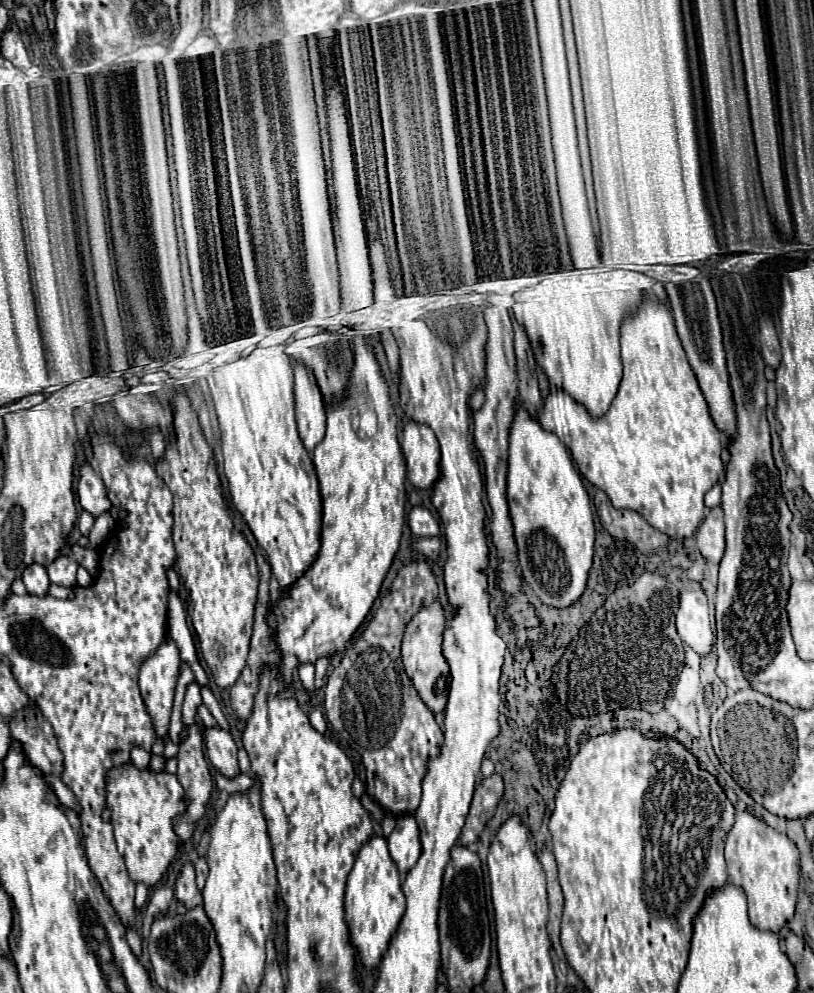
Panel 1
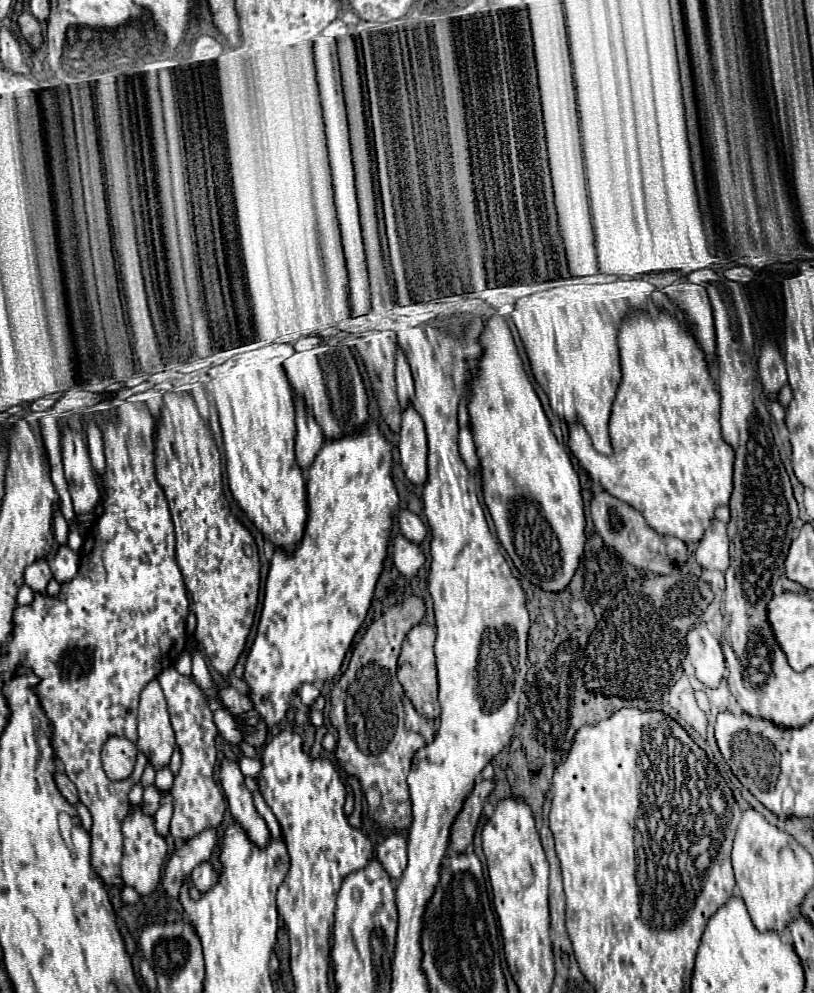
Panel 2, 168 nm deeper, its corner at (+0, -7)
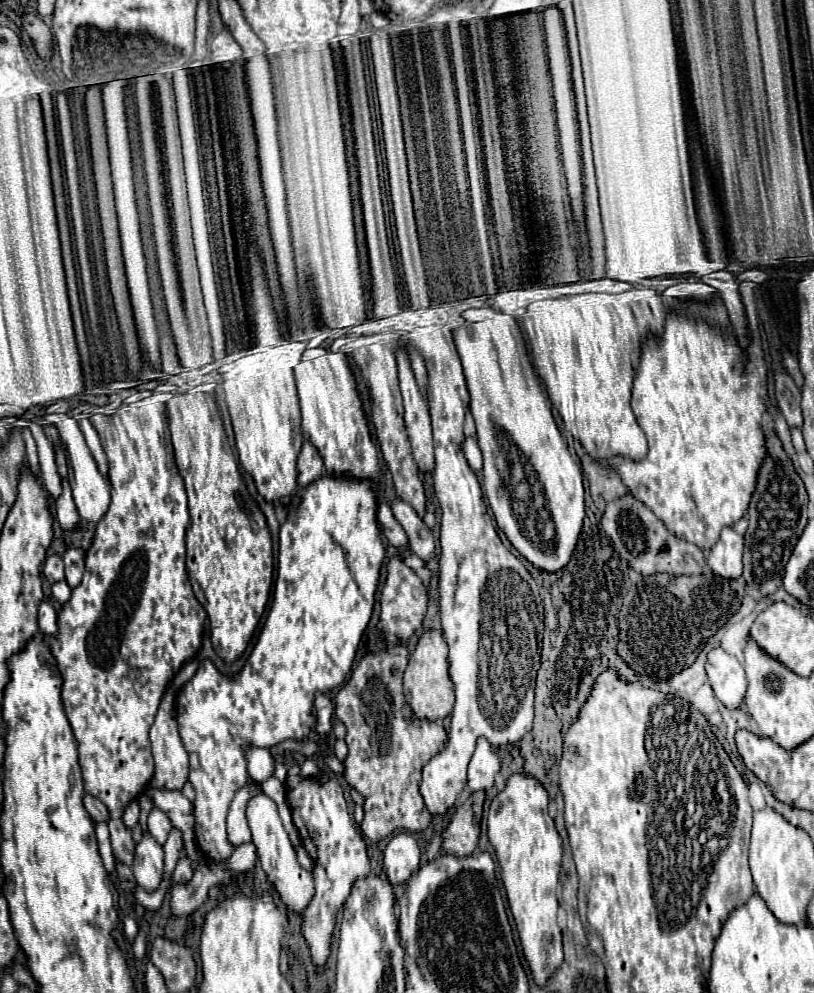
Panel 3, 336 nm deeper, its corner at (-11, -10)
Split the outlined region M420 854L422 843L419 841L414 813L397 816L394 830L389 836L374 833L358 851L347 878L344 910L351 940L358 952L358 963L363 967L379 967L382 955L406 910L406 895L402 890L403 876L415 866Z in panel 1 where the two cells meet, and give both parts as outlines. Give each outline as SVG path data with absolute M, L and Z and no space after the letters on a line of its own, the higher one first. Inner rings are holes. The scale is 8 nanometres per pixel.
M414 813L396 817L394 830L387 836L387 845L398 871L401 876L405 876L422 854L422 843L419 841L418 823Z
M374 833L364 842L350 870L344 898L346 923L352 943L358 952L358 963L368 969L378 968L390 939L406 910L406 895L402 890L403 876L388 850L387 837Z

